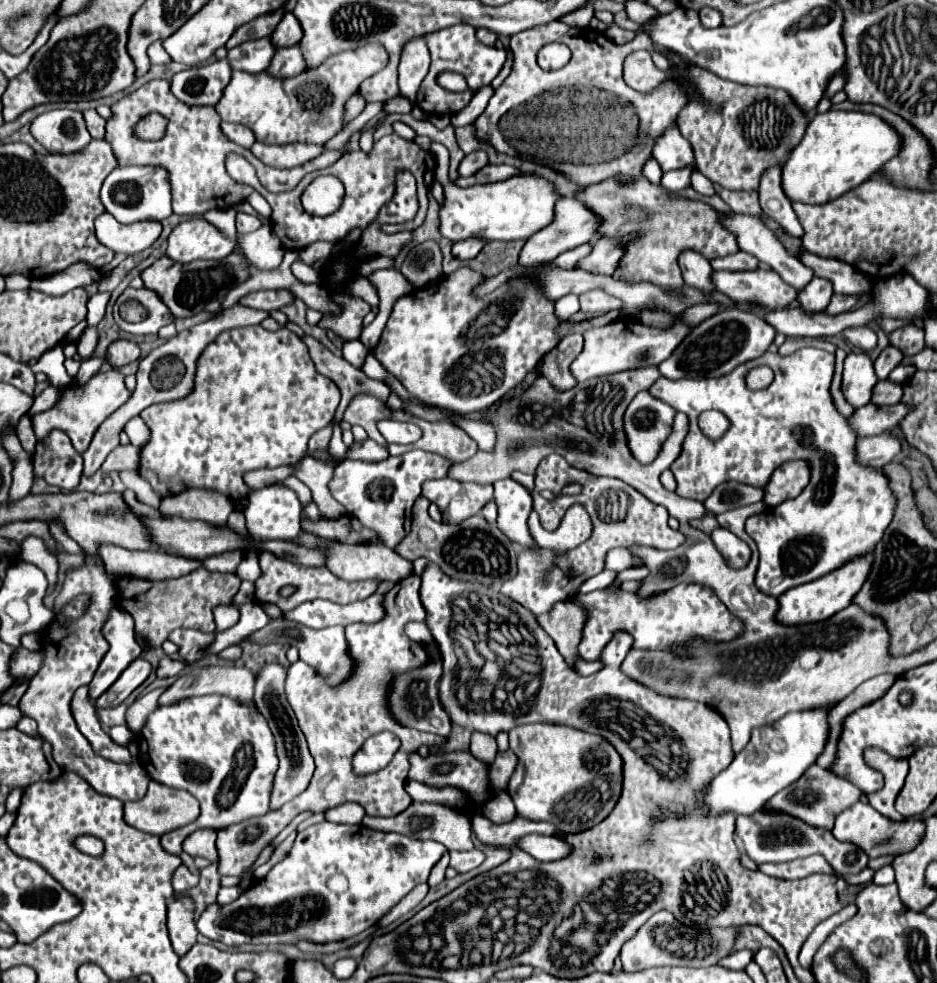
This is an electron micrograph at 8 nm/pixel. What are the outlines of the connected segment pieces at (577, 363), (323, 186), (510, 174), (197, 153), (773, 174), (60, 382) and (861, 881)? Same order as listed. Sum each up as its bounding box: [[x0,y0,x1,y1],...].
[[570,316,690,382],[301,175,344,216],[456,164,522,186],[106,80,348,216],[758,166,804,238],[25,346,72,388],[843,867,875,885]]

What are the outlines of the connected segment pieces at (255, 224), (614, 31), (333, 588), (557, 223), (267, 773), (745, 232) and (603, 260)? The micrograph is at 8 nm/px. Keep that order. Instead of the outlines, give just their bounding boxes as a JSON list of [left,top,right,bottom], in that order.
[[236,212,260,234],[605,22,635,44],[254,554,378,614],[518,198,598,266],[138,696,278,854],[724,212,814,290],[576,238,622,276]]

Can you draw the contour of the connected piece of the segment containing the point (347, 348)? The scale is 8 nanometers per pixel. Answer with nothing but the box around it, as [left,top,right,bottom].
[342,340,369,369]

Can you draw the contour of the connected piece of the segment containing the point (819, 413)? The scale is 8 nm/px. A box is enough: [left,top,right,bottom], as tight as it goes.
[650,348,894,598]

